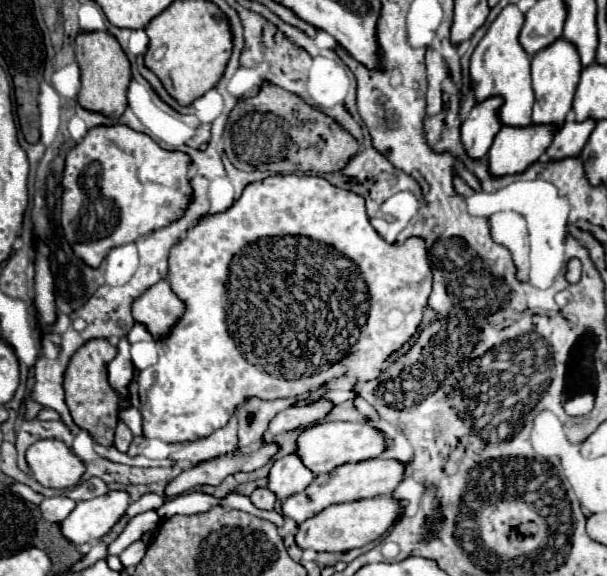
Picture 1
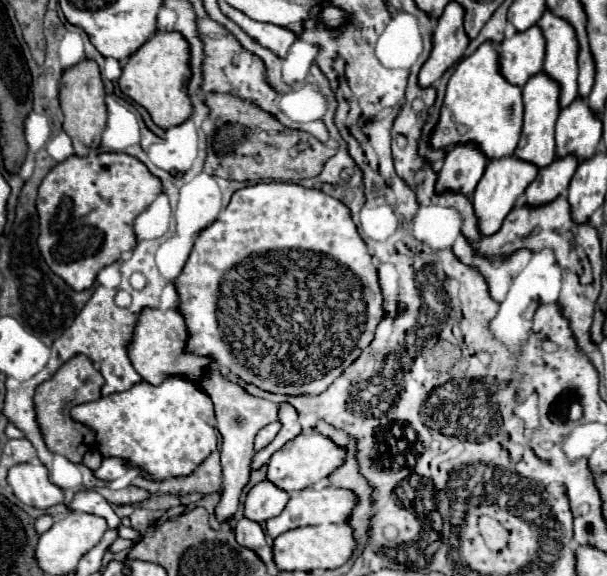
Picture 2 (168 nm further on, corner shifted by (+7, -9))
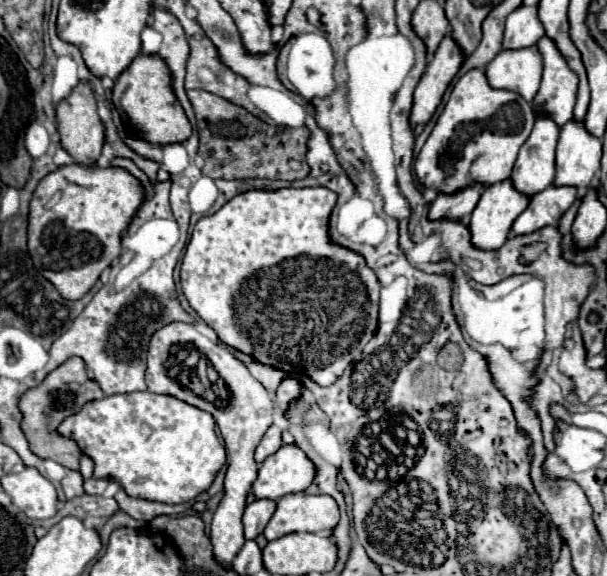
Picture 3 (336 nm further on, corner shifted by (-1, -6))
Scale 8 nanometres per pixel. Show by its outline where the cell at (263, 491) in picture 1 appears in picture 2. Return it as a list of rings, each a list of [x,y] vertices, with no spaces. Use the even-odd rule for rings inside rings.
[[[242,518],[236,522],[234,532],[236,532],[236,542],[240,546],[250,546],[250,550],[254,552],[258,552],[266,544],[266,534],[258,522]]]

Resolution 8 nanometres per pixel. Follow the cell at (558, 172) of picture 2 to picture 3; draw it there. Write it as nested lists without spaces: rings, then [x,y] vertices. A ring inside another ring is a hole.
[[[550,185],[544,191],[532,195],[526,211],[514,221],[512,235],[536,231],[560,221],[562,213],[576,201],[576,187]]]

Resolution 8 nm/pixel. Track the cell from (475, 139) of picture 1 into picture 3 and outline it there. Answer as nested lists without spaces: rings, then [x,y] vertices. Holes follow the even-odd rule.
[[[482,183],[466,185],[454,193],[440,193],[430,207],[430,219],[464,219],[470,215],[482,195]]]

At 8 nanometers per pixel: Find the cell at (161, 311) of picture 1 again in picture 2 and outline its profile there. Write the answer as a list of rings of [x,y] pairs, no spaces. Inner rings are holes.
[[[146,308],[140,314],[128,354],[130,354],[134,370],[142,376],[144,382],[152,386],[158,386],[168,376],[182,376],[186,380],[196,382],[204,394],[210,394],[210,400],[214,402],[216,428],[222,436],[222,458],[220,458],[222,460],[222,492],[220,492],[220,502],[214,508],[214,516],[218,522],[226,524],[234,518],[240,504],[240,494],[244,492],[250,480],[250,472],[252,472],[250,464],[254,458],[254,438],[266,424],[278,420],[278,408],[274,402],[256,398],[248,394],[240,384],[230,382],[226,376],[222,376],[222,372],[214,368],[210,358],[202,358],[202,356],[186,352],[186,338],[188,338],[186,322],[178,312]]]

